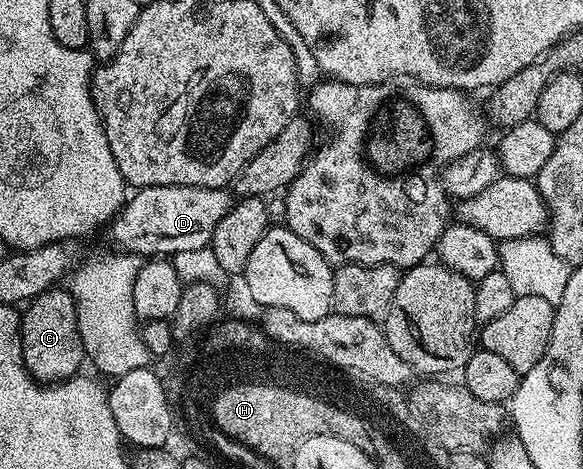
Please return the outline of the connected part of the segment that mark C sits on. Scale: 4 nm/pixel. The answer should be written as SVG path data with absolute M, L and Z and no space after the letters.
M53 287L42 291L37 297L32 298L23 306L20 319L20 338L22 339L22 359L24 367L30 371L30 375L41 383L55 383L66 381L81 372L80 364L85 364L84 344L82 335L78 331L78 319L76 318L76 300L67 288Z

